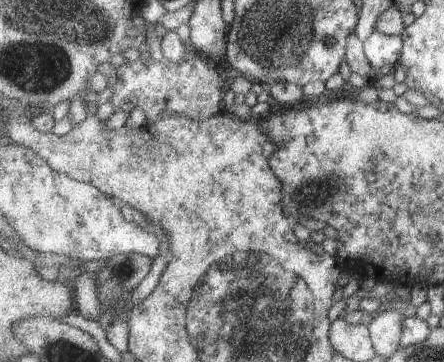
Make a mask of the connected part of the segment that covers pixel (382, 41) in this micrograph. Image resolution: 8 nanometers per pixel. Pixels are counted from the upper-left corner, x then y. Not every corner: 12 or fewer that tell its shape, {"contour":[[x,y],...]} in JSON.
{"contour":[[375,31],[364,47],[376,72],[399,65],[404,49],[401,35]]}

